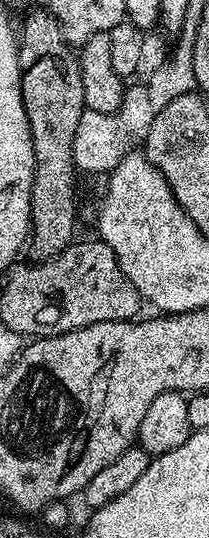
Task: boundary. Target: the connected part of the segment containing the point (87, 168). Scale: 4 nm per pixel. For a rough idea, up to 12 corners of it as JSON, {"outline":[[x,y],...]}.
{"outline":[[145,85],[117,113],[83,109],[75,168],[108,174],[141,145],[156,114]]}

